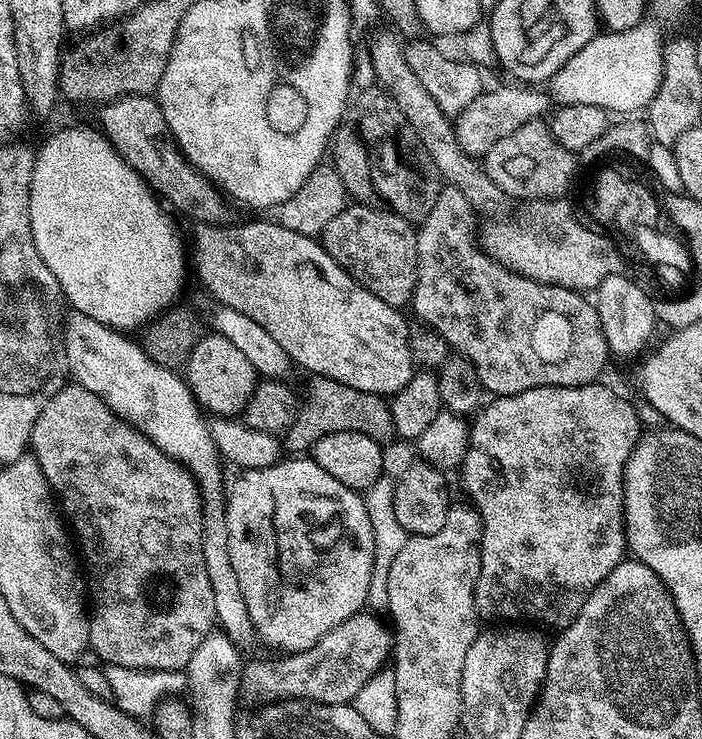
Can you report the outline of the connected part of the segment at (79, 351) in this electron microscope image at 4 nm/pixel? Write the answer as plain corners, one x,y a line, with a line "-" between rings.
72,310
69,313
62,320
69,377
90,390
90,394
102,398
102,402
106,402
106,406
110,406
118,418
122,418
131,428
136,428
171,460
180,463
200,485
200,500
204,503
202,556
206,558
210,590
214,590
216,622
219,631
228,635
237,648
247,649
247,644
254,640
254,629
246,610
246,598
242,598
242,586
238,586
234,562
230,562
230,538
224,517
225,465
220,451
214,446
214,438
208,429
209,421
179,371
154,362
143,347
137,341
135,344
128,340
132,338
125,333
107,328
102,322
94,322
94,318
81,312

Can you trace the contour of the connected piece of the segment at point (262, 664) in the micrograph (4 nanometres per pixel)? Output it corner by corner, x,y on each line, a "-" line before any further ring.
368,610
346,618
342,626
334,626
326,638
305,652
281,655
281,660
252,660
242,668
242,692
258,702
300,699
322,704
347,704
355,701
358,690
375,672
389,663
394,652
394,636
384,624

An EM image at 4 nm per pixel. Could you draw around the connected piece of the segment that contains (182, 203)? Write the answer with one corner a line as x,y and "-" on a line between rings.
151,95
119,96
103,105
99,112
99,131
104,133
117,154
148,183
149,188
161,201
167,202
173,209
176,207
182,215
189,216
196,224
233,223
233,205
224,193
180,152
180,147
168,133
159,103

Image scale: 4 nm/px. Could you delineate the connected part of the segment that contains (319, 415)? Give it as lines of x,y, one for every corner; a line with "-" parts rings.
312,376
309,381
304,398
302,394
295,409
292,425
282,436
282,444
287,451
289,448
292,452
300,452
296,454
307,453
318,438
326,438
326,434
338,434
342,430
366,434
381,442
393,439
392,410
385,397
354,390
354,386
342,386
342,382
334,382
325,376

